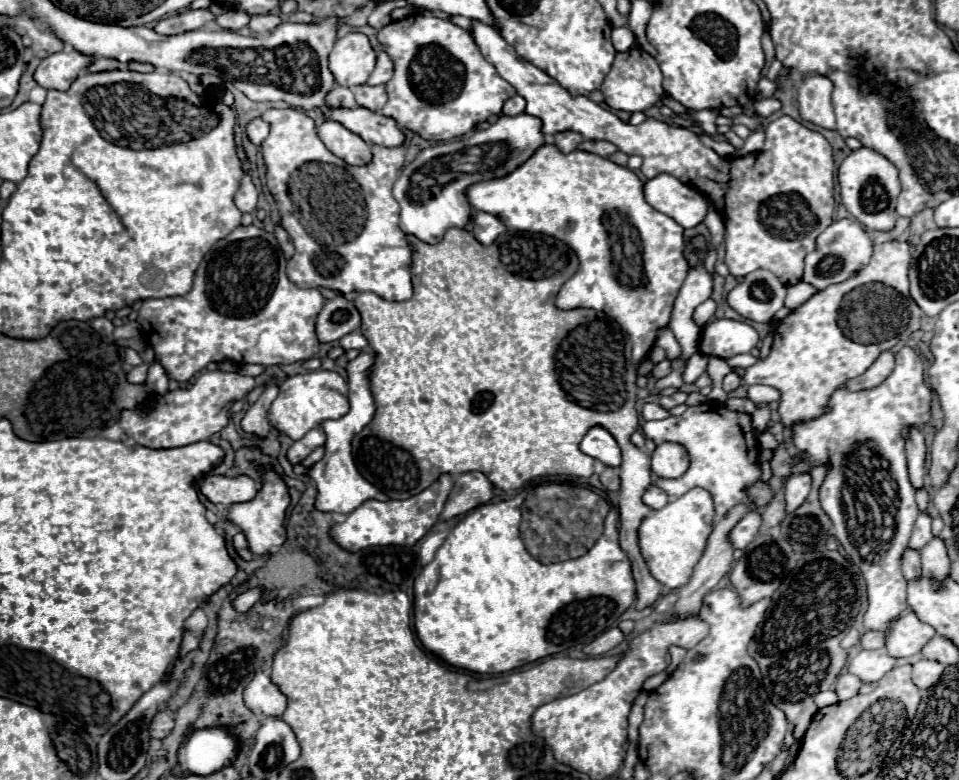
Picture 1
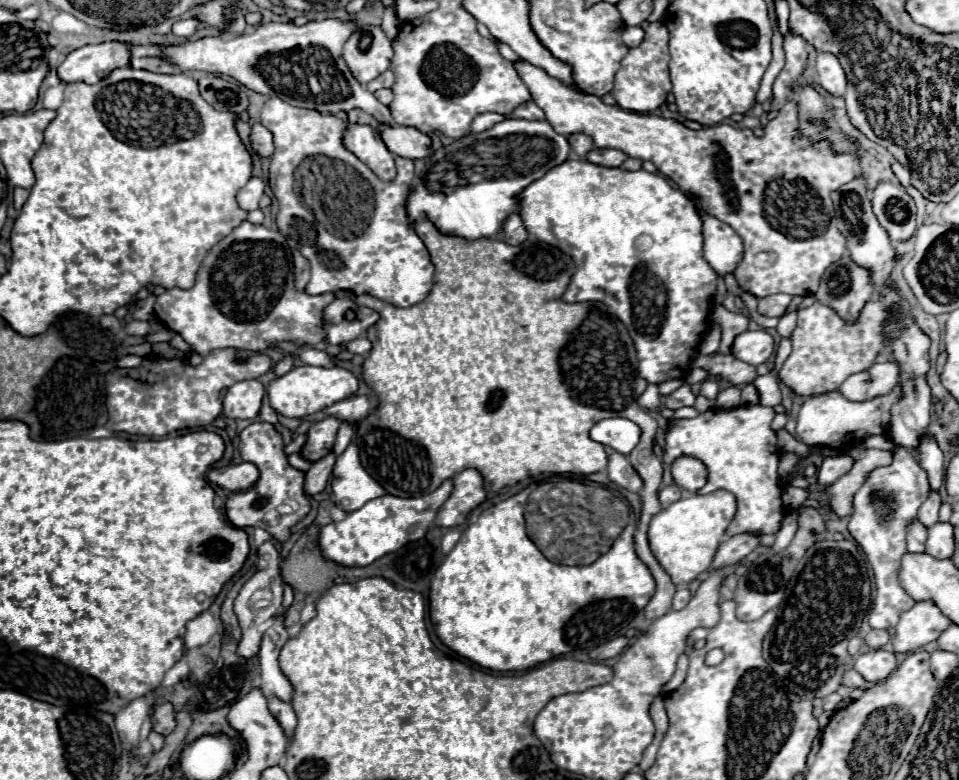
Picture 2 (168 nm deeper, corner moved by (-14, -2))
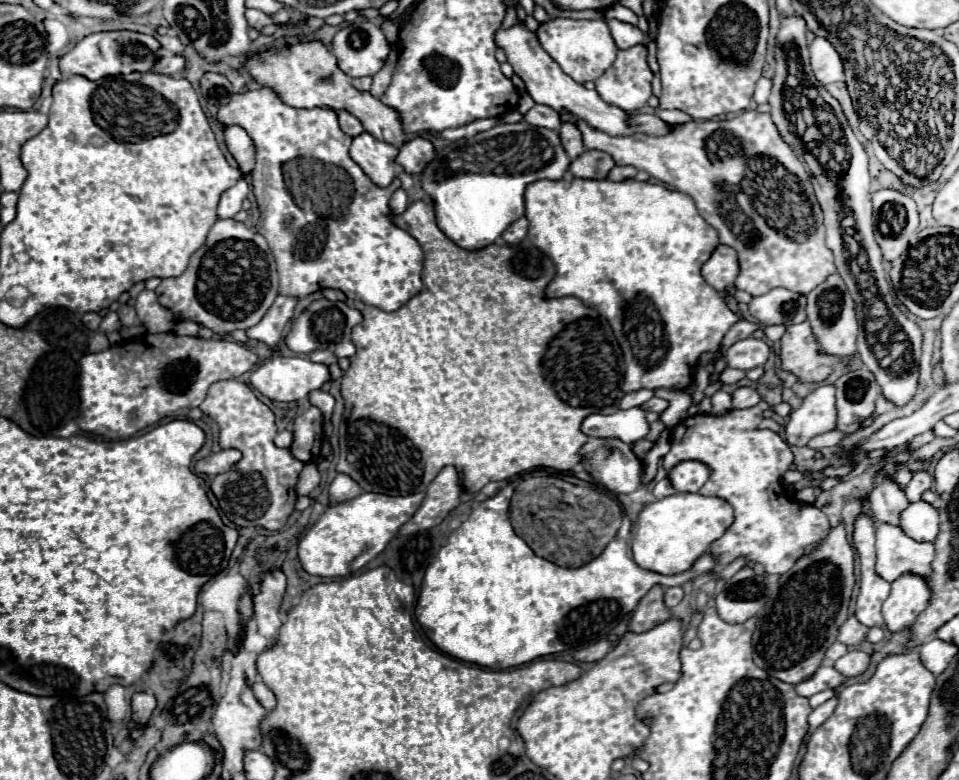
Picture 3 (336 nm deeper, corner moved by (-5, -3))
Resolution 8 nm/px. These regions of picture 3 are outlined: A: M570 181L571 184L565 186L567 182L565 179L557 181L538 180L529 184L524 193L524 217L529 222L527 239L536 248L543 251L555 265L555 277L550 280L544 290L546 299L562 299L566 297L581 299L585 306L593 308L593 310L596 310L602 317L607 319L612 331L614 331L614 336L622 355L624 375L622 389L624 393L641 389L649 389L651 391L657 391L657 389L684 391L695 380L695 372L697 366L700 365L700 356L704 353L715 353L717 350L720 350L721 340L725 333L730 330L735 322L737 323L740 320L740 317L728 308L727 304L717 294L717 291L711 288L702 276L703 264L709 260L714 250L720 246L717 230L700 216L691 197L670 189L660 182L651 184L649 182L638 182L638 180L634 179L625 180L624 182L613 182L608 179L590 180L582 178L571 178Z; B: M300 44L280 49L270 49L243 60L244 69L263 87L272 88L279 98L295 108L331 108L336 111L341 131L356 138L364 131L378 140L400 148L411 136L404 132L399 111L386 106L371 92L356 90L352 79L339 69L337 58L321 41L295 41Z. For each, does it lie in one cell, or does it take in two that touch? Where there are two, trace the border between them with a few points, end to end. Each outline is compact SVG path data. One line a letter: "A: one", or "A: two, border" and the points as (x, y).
A: one
B: two, border (336, 111), (338, 109), (349, 111), (362, 124), (365, 130)

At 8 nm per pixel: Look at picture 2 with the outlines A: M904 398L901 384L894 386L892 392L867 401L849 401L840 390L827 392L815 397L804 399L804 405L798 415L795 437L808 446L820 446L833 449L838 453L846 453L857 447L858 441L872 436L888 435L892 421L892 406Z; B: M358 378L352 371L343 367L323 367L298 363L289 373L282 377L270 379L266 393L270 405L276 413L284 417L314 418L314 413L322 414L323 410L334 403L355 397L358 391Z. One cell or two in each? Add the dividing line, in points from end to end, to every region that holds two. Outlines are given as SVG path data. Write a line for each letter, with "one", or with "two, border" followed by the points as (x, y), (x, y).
A: one
B: one

